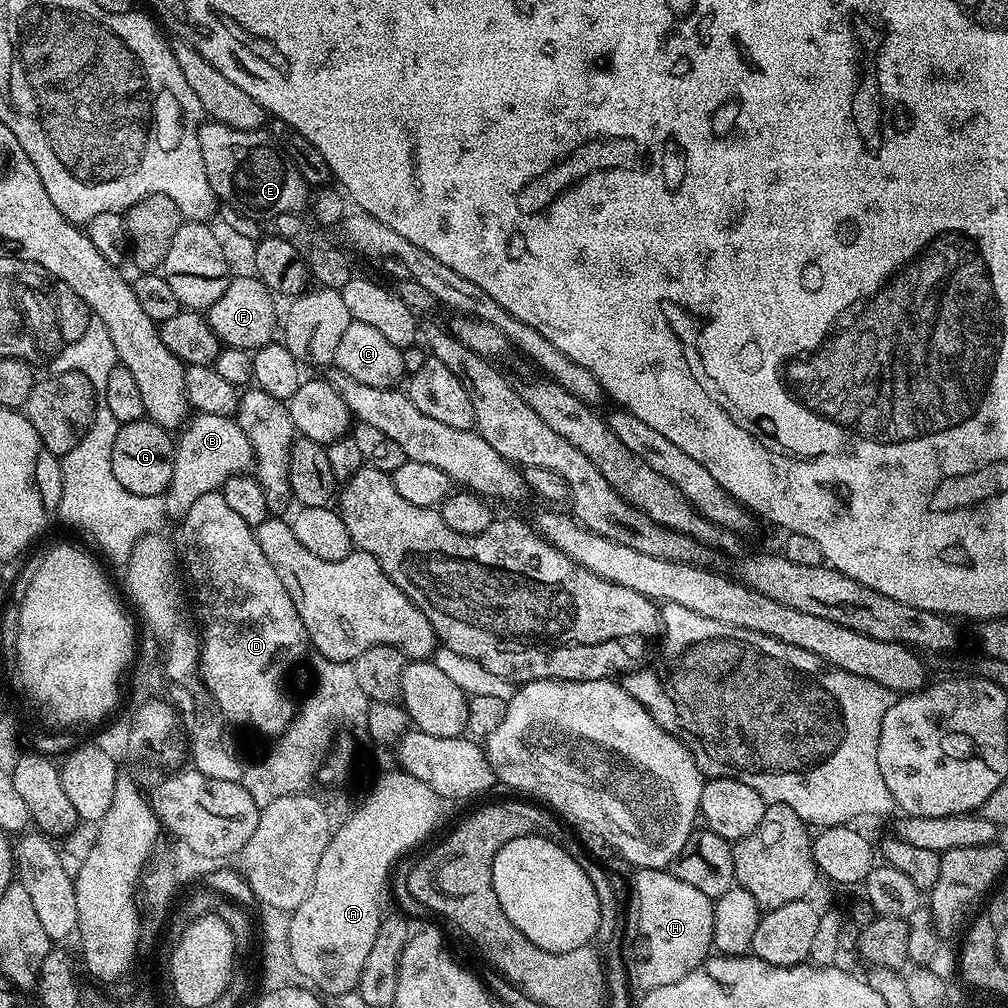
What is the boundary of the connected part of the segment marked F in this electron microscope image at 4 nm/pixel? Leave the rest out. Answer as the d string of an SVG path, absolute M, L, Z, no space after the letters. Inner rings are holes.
M255 274L249 276L233 275L229 279L222 298L206 310L206 319L214 334L225 348L246 348L255 350L273 343L278 332L278 312L276 316L277 297L260 281Z

